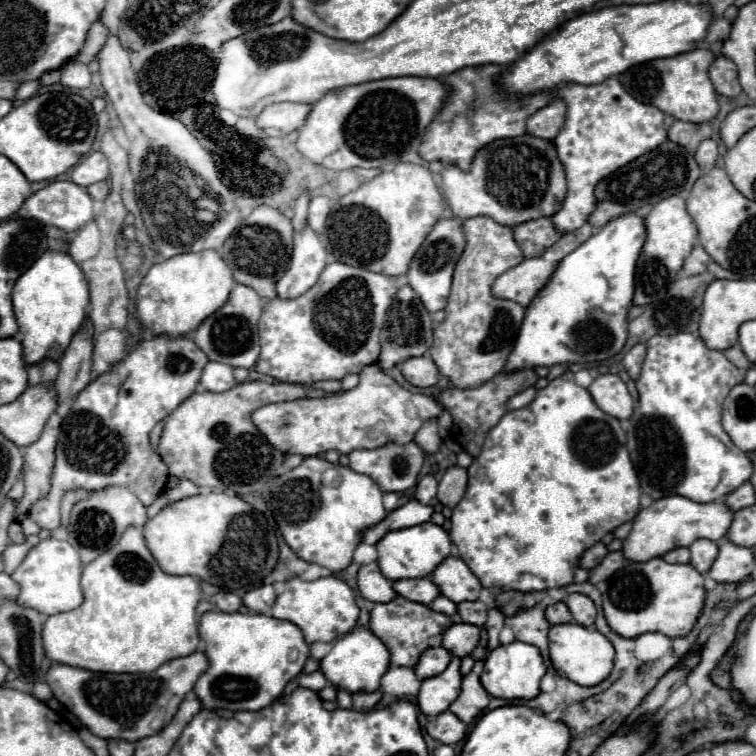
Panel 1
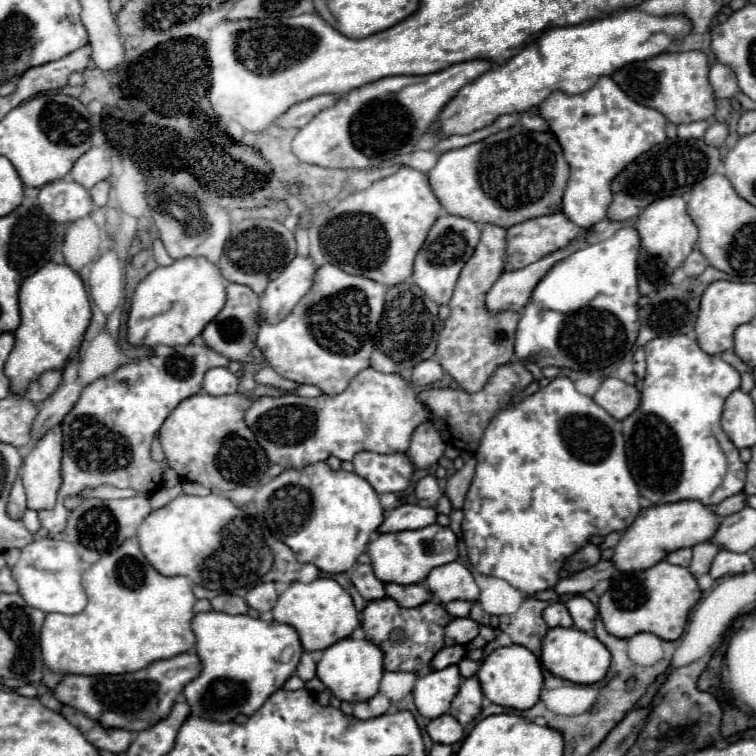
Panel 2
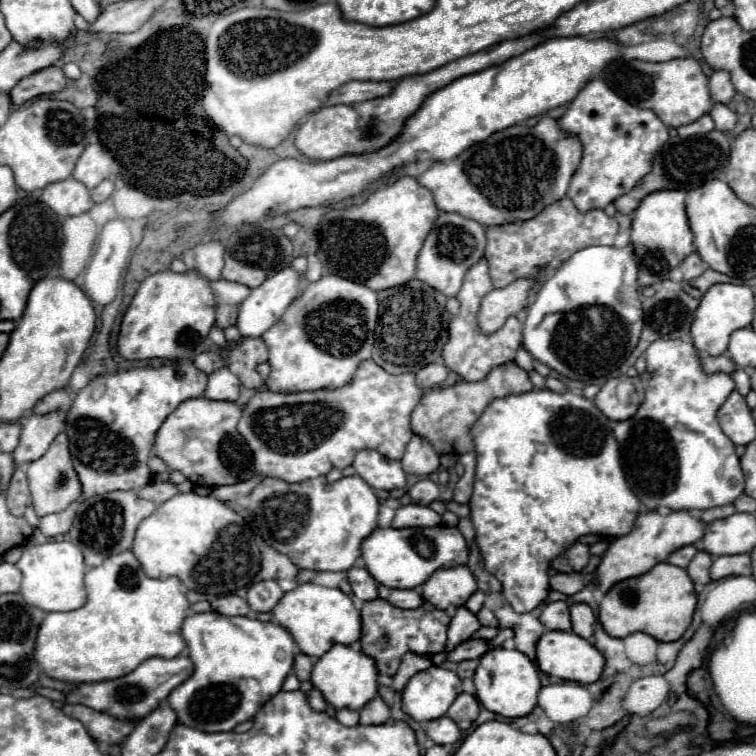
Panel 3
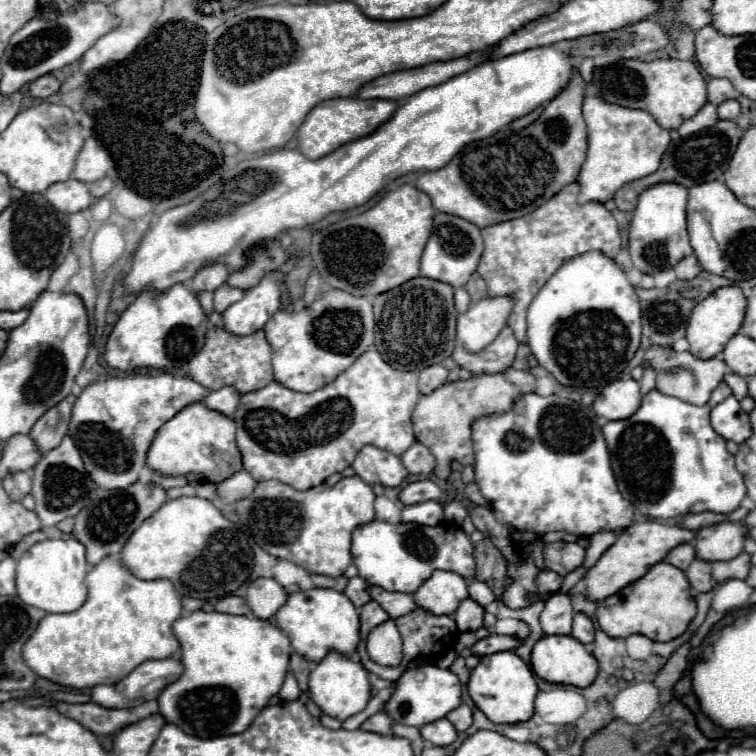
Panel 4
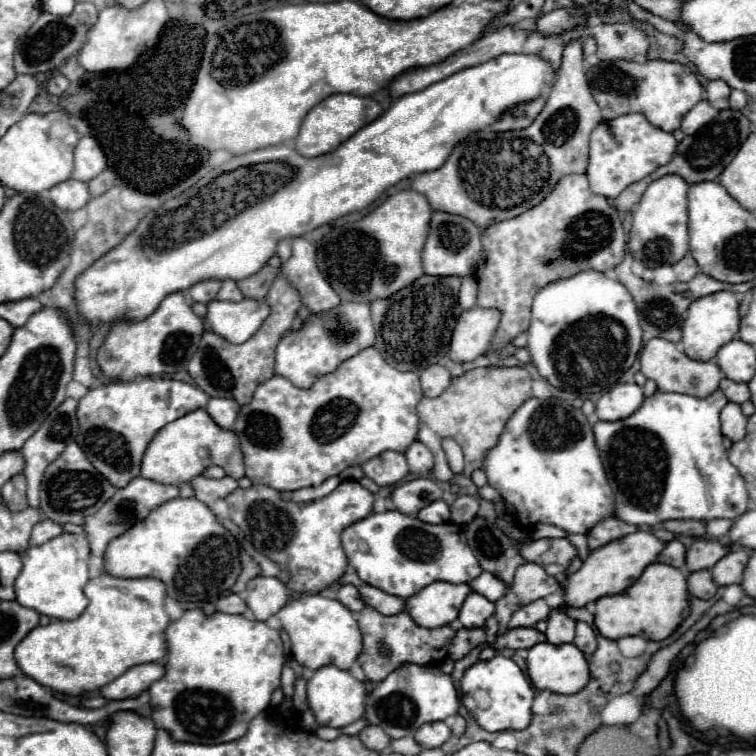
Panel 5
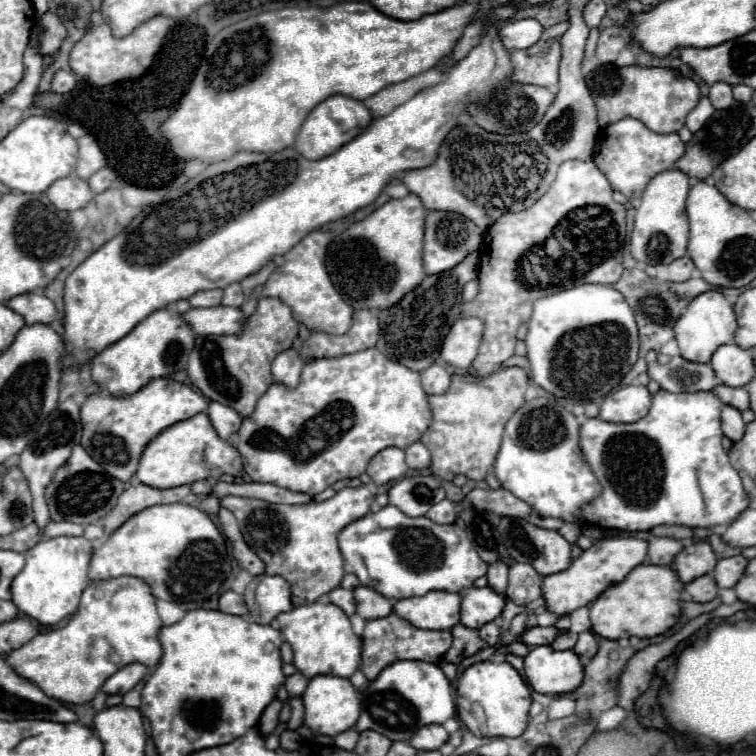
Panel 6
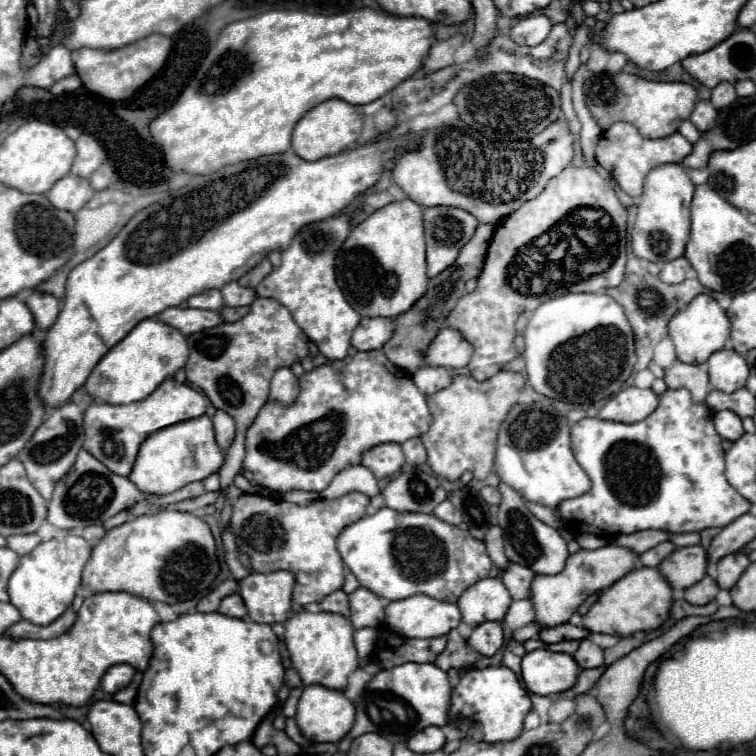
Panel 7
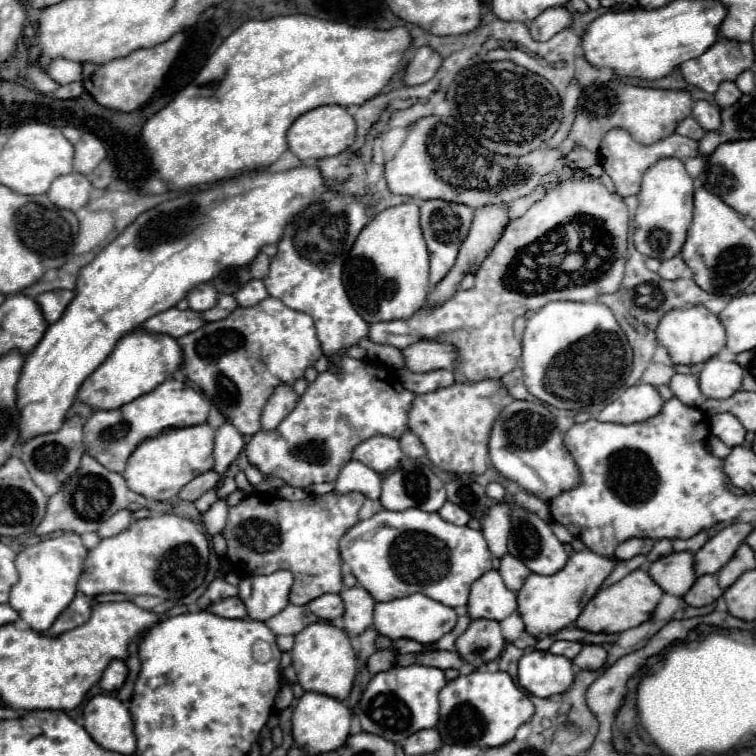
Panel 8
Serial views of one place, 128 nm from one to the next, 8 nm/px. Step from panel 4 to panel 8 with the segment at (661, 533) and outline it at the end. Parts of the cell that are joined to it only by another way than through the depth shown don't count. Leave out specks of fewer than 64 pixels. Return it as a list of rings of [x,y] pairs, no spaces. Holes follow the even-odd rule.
[[[582,550],[574,552],[568,558],[568,564],[552,576],[530,574],[526,578],[526,584],[522,586],[522,592],[518,592],[518,612],[522,614],[526,632],[532,636],[556,634],[558,630],[570,626],[578,618],[586,602],[598,592],[602,582],[610,576],[614,566],[614,558],[606,558],[592,550]]]

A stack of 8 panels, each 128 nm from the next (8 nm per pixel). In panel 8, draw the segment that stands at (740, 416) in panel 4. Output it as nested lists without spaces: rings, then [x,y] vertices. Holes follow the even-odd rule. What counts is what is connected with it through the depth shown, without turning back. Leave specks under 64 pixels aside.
[[[714,414],[710,418],[710,430],[730,448],[742,444],[746,436],[746,428],[734,414]]]

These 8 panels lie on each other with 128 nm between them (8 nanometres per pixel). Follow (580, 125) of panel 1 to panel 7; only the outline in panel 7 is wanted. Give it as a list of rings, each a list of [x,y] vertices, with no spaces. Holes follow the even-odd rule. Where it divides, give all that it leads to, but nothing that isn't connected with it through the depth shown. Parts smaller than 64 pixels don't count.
[[[616,122],[600,138],[598,164],[606,168],[606,158],[608,158],[610,174],[614,176],[620,190],[624,190],[628,196],[640,196],[642,194],[642,182],[652,168],[656,168],[660,164],[668,164],[668,162],[680,164],[690,152],[692,152],[692,144],[678,132],[674,132],[672,136],[666,136],[666,138],[652,140],[652,138],[644,138],[632,124]],[[602,142],[604,142],[604,148],[602,148]],[[602,154],[606,154],[604,160],[602,160]]]

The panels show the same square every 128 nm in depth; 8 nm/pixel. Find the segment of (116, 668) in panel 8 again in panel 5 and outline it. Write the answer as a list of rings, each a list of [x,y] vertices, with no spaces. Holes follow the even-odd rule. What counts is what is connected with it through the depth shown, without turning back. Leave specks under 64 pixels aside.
[[[152,662],[152,664],[138,664],[118,676],[114,682],[106,684],[100,694],[106,700],[126,700],[126,698],[136,698],[142,692],[148,692],[148,688],[158,682],[166,674],[164,664]]]

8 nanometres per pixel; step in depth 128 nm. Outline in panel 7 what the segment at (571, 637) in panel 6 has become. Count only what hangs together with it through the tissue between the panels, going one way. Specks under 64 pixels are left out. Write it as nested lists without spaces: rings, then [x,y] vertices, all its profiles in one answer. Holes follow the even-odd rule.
[[[562,640],[562,642],[556,642],[552,646],[548,646],[552,652],[566,652],[566,654],[574,654],[578,650],[578,640]]]

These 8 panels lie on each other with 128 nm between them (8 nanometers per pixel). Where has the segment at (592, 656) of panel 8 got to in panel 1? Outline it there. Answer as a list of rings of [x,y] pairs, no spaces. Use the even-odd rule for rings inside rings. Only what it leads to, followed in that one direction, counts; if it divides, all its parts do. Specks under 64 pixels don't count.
[[[570,594],[566,606],[570,608],[570,612],[572,612],[572,616],[574,616],[574,620],[578,624],[588,626],[588,628],[594,626],[596,606],[594,606],[594,602],[588,596],[584,596],[584,594]]]

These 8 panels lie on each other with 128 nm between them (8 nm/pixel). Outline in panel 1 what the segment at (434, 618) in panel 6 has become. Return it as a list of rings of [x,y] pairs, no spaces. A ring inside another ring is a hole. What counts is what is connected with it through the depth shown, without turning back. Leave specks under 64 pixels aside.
[[[448,556],[432,572],[432,580],[434,580],[434,584],[438,584],[440,592],[456,604],[460,604],[464,600],[478,600],[478,594],[482,590],[480,580],[470,572],[470,568],[464,564],[464,560],[454,558],[454,556]]]

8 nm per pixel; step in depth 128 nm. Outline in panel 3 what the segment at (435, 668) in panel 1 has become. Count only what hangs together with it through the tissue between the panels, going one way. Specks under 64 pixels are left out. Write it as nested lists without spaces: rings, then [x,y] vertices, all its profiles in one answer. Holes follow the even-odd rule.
[[[466,640],[462,644],[458,644],[452,652],[446,654],[446,662],[464,662],[464,660],[476,660],[480,658],[484,652],[488,650],[488,642],[486,640]]]

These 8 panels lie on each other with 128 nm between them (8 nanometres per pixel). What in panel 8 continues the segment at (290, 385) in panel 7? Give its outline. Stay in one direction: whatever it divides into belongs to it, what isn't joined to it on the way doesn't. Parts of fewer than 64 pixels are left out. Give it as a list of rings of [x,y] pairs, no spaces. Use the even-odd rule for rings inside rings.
[[[280,384],[272,392],[264,412],[262,412],[262,428],[276,428],[296,406],[298,396],[290,384]]]

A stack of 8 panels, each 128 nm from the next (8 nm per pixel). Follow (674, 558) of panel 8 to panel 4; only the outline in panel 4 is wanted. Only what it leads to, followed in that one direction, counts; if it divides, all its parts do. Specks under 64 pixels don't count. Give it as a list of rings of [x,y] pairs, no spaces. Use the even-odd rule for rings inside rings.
[[[720,522],[714,526],[700,528],[696,532],[694,548],[696,556],[706,562],[714,560],[732,560],[744,552],[746,526],[742,522]]]

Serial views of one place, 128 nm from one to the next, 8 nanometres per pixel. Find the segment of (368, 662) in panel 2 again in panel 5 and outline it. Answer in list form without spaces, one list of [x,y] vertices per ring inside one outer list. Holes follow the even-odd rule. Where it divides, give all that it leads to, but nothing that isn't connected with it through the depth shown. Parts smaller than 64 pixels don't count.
[[[334,664],[318,668],[312,678],[308,680],[308,704],[314,710],[314,716],[318,724],[322,726],[334,726],[334,728],[344,728],[364,714],[364,704],[366,704],[366,688],[360,680],[356,680],[348,670],[342,670]]]

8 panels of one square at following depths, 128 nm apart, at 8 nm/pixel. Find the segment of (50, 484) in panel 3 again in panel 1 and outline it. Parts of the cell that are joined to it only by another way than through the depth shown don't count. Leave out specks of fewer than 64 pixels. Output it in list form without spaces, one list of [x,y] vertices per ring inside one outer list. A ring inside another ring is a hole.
[[[54,412],[48,418],[40,438],[24,448],[26,492],[24,492],[22,502],[16,506],[18,520],[22,520],[28,514],[30,504],[34,504],[34,500],[42,498],[50,490],[50,472],[54,468],[54,448],[60,436],[60,422],[62,422],[60,414]]]

